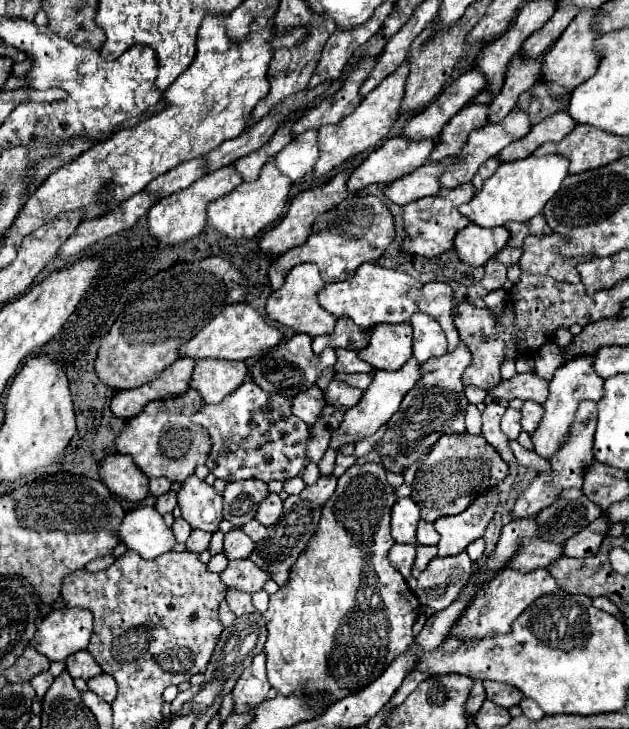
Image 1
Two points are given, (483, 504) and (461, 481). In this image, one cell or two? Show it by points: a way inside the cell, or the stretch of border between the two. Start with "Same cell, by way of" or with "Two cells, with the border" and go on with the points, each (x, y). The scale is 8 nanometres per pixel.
Two cells, with the border (434, 524), (440, 517), (463, 513), (481, 492), (497, 488)

